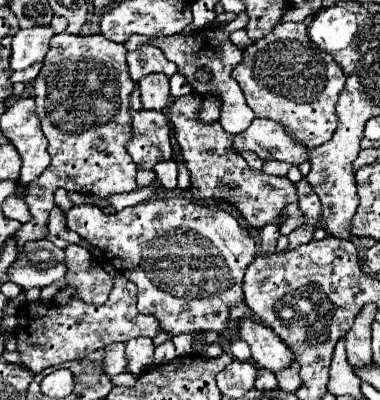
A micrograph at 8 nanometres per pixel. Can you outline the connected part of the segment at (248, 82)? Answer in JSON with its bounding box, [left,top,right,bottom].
[232,22,346,150]

